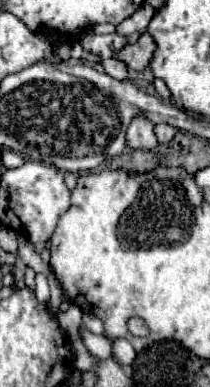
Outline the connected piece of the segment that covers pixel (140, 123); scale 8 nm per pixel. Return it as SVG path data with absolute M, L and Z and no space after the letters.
M142 116L134 118L128 128L128 134L126 134L126 144L134 150L154 150L158 146L158 140L154 134L154 124Z

